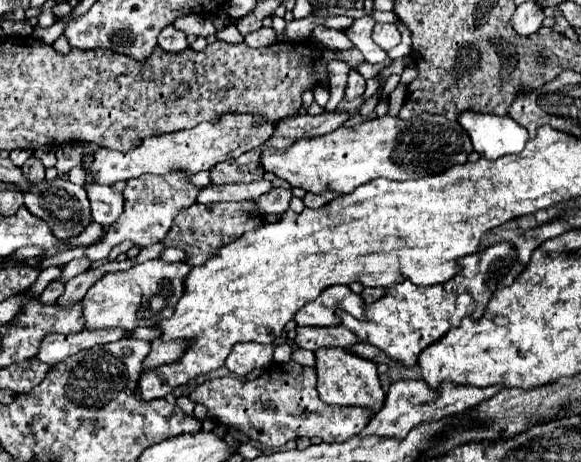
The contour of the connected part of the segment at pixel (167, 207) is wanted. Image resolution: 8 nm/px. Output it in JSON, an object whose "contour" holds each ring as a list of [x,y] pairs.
{"contour":[[[169,173],[169,175],[141,175],[137,179],[129,179],[127,187],[123,191],[125,195],[125,209],[121,213],[121,219],[117,219],[117,223],[113,223],[107,233],[105,239],[101,243],[95,243],[93,247],[85,249],[85,257],[89,261],[99,261],[105,259],[111,251],[111,247],[123,243],[123,241],[133,241],[141,247],[153,245],[153,243],[163,243],[171,223],[175,219],[175,215],[183,209],[195,203],[197,197],[197,187],[193,187],[187,181],[189,173]]]}

